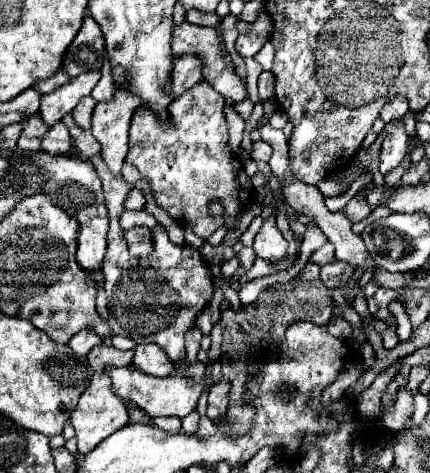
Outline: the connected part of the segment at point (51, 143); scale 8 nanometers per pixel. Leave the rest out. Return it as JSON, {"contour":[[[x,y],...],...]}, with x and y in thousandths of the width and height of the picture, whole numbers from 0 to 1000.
{"contour":[[[135,256],[126,268],[112,273],[107,290],[98,294],[98,319],[116,323],[116,328],[158,328],[172,319],[163,281],[144,256]]]}

